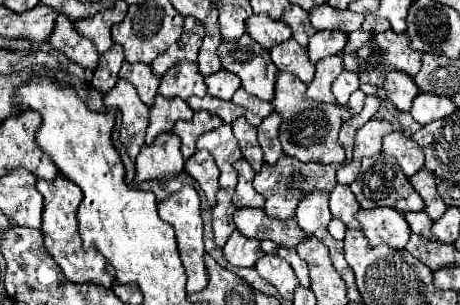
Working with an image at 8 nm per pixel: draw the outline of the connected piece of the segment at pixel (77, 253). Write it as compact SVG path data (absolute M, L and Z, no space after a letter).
M58 175L52 183L38 181L36 189L44 197L44 215L40 231L44 235L48 253L60 265L66 279L72 283L94 283L104 289L110 289L114 285L114 277L106 271L106 259L96 251L82 251L82 239L78 235L78 221L76 221L76 211L82 201L80 187L76 183L70 183L66 177Z

